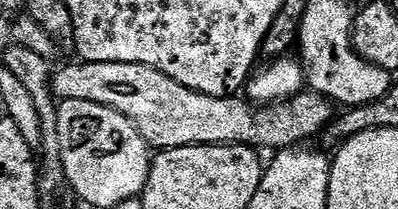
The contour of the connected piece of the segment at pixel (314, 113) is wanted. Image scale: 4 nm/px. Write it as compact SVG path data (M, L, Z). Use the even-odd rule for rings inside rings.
M75 62L53 70L53 96L60 101L90 101L114 109L132 122L152 149L215 143L242 143L257 149L291 149L303 144L303 139L319 131L321 134L334 115L333 104L315 93L293 95L280 103L253 105L244 97L210 97L186 89L186 85L178 85L178 81L166 77L166 73L158 73L158 69L150 69L150 65Z

